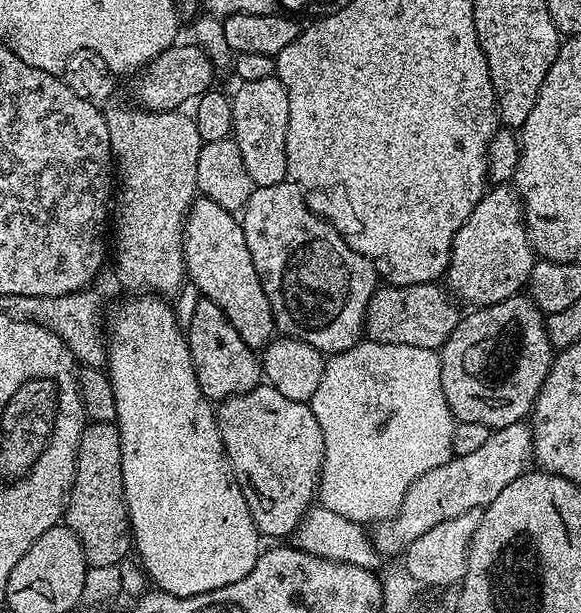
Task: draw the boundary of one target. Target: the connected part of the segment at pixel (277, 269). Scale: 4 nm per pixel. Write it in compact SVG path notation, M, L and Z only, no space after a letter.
M288 180L254 187L242 208L241 221L249 256L253 256L253 268L257 268L261 288L269 296L269 308L273 308L276 331L312 345L324 356L340 354L356 346L364 337L369 300L377 289L375 263L353 252L343 237L307 205L307 195L297 182Z

